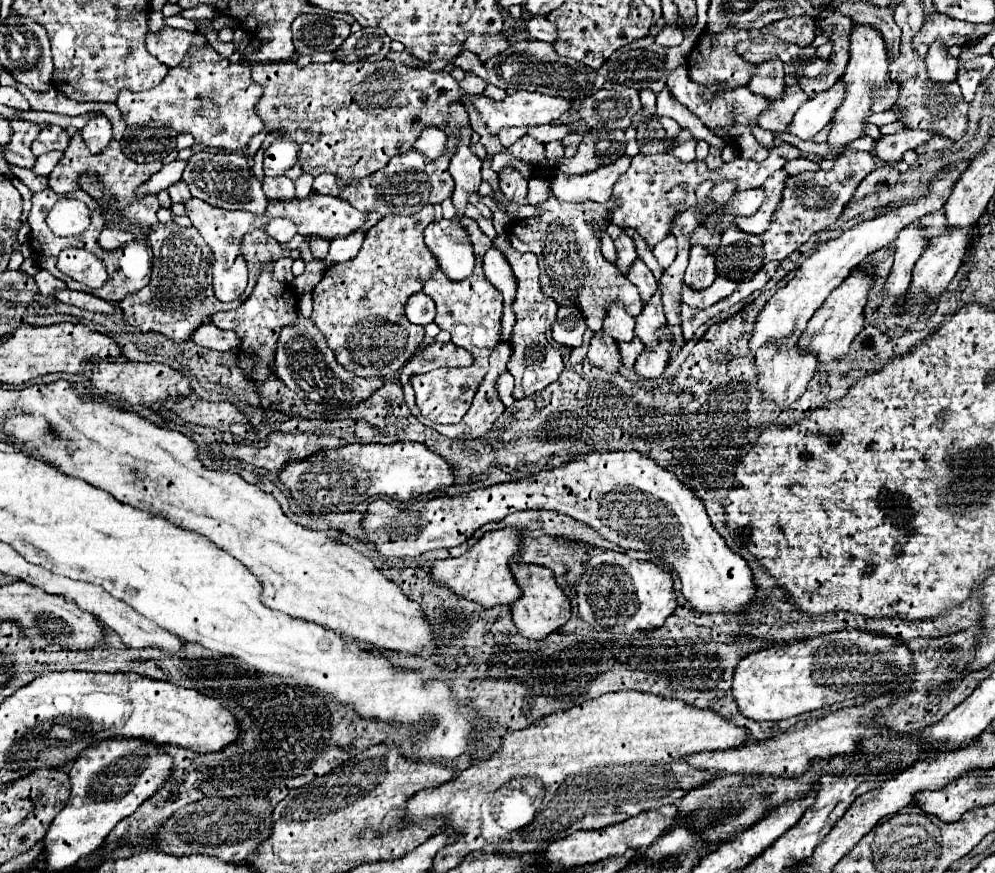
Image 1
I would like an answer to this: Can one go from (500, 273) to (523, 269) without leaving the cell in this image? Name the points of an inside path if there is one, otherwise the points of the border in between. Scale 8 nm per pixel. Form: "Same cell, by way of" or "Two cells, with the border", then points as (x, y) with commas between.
Two cells, with the border (493, 246), (500, 248), (500, 251), (505, 255), (517, 281), (517, 295), (513, 304), (516, 324), (514, 325), (511, 338)

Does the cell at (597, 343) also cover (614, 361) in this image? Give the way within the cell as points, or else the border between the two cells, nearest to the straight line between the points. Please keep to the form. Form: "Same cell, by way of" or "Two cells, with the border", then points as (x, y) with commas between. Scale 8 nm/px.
Same cell, by way of (602, 354)

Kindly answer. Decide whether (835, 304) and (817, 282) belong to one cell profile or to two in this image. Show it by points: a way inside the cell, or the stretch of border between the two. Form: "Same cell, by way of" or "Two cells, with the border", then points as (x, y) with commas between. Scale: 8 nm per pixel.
Two cells, with the border (797, 346), (800, 335), (805, 331), (808, 321), (824, 304), (828, 295), (836, 287), (839, 287), (855, 268), (860, 266)

